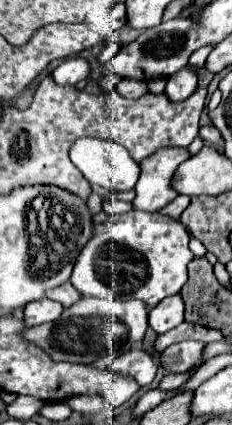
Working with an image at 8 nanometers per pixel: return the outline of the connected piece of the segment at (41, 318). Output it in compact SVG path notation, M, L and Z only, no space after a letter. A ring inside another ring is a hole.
M40 299L40 301L28 303L24 307L24 323L26 323L26 327L36 327L36 325L58 319L62 311L64 311L64 307L60 303L54 303L50 299Z

